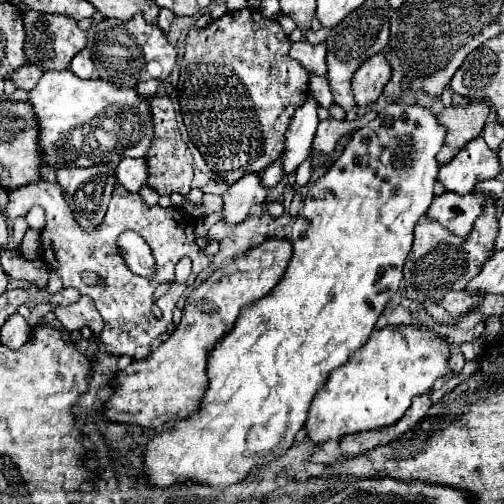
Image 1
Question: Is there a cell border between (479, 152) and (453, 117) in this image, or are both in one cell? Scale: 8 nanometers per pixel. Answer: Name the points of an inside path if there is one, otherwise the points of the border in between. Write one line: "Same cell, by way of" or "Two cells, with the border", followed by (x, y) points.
Two cells, with the border (440, 165), (447, 164), (467, 143), (482, 136)

